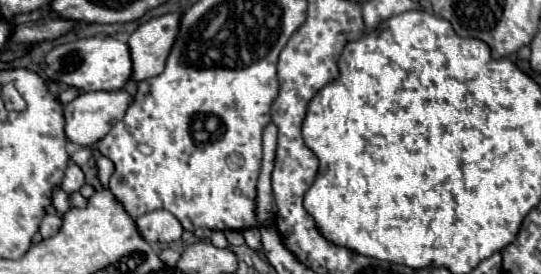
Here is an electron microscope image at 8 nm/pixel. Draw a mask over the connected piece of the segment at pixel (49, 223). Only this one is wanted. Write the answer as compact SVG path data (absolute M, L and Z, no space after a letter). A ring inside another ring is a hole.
M44 215L42 223L40 223L40 235L44 239L48 239L48 237L52 237L52 235L58 233L60 225L62 225L62 219L58 215Z

